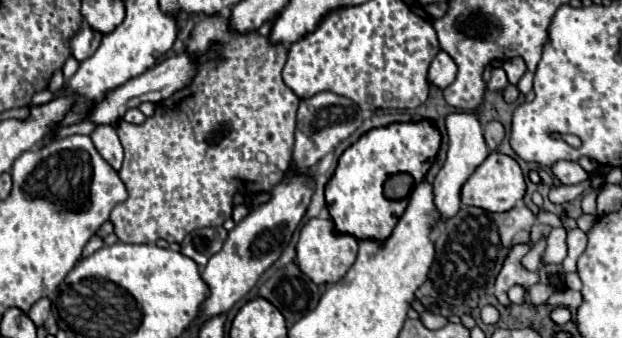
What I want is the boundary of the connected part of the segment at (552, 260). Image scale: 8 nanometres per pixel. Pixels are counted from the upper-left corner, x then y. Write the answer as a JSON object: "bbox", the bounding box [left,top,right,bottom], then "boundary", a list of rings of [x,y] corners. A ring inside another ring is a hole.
{"bbox":[542,226,566,266],"boundary":[[[560,226],[560,228],[552,228],[552,232],[548,234],[548,244],[546,244],[546,250],[542,254],[542,266],[546,264],[560,264],[564,258],[566,258],[566,230]]]}

